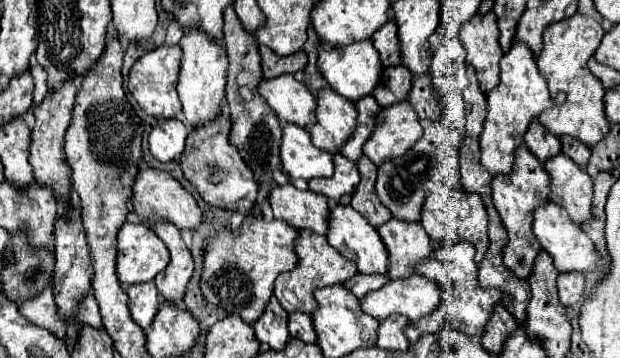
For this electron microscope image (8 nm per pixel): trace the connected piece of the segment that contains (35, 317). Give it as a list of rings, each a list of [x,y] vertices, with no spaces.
[[[45,288],[29,300],[17,302],[17,306],[25,308],[25,316],[29,322],[47,328],[49,332],[55,330],[55,326],[59,326],[59,322],[55,322],[55,302],[51,298],[51,288]]]

